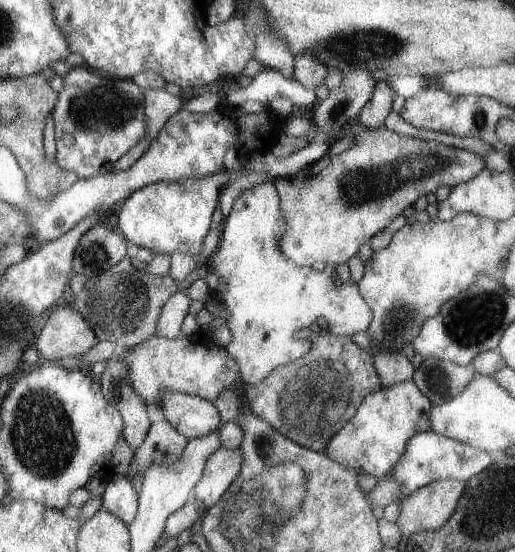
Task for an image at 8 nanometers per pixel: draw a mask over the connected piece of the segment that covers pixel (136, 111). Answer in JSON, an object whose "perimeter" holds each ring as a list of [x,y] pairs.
{"perimeter":[[[84,67],[70,69],[62,79],[64,87],[57,93],[58,98],[52,109],[52,119],[56,125],[55,161],[62,169],[74,171],[81,179],[109,173],[114,169],[114,163],[132,149],[146,133],[144,103],[142,103],[144,92],[131,80],[116,79]]]}

